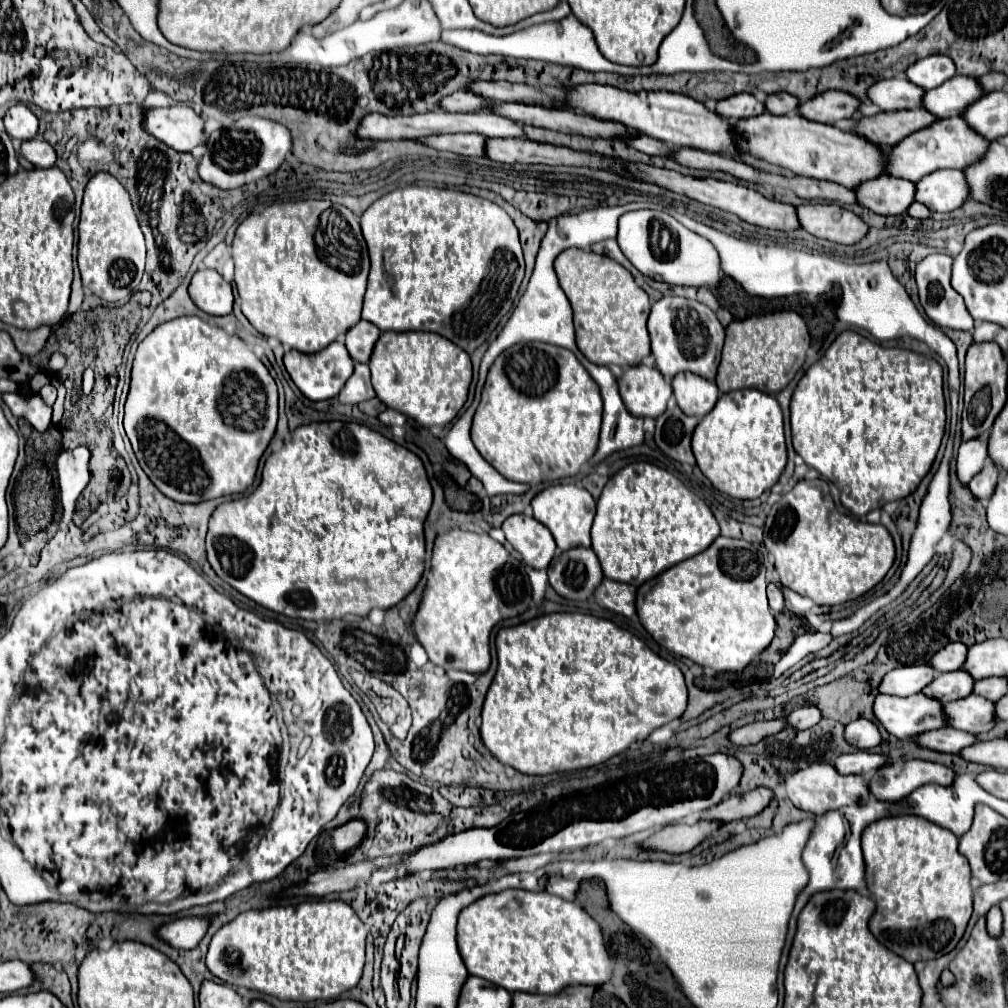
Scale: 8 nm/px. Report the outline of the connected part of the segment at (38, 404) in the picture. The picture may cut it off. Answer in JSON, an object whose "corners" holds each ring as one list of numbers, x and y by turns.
{"corners":[[16,392,4,393,4,403,10,407,14,417,26,417,36,431,44,433,44,431,50,429,52,407,42,403,42,399,38,395,32,395,30,399,24,399,22,395,18,395]]}

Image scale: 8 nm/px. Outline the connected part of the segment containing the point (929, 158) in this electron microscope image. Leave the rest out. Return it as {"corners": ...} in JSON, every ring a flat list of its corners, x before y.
{"corners":[[962,117,938,119,932,125,910,133,906,139,902,139,900,143,888,149,890,163,886,165,886,175,908,179,908,181,918,181,936,169,964,169,966,165,978,161,986,153,988,145,990,143,982,139,978,133,974,133,962,121]]}

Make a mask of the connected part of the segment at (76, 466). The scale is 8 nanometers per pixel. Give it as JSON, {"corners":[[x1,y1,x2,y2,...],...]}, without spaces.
{"corners":[[78,447,74,451,61,451,56,459,58,485,60,485,60,501,62,501,62,527,72,523,72,513,76,499,84,491,90,479,88,471,90,451,86,447]]}

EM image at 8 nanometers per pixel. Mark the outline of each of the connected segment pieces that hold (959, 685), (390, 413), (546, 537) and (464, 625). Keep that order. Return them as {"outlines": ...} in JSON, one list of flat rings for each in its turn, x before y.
{"outlines":[[[958,669,952,673,936,675,934,683,930,683,930,687,924,687,922,693,932,699,938,699,940,703,948,703,954,699,968,697,972,693,972,683,974,679,966,671]],[[394,409,382,411,382,413,378,415,378,419,380,419,384,425,388,425,388,427,392,427,392,425,404,425,404,423,406,423,406,417,404,417,402,413,394,411]],[[516,513,502,523,502,531,508,543,522,555,522,559,534,569,546,569,556,553,556,543,546,525,534,517]],[[450,529,446,533,436,535,434,539,430,577,426,581,418,611,414,615,414,633,434,665,442,669,484,673,490,667,492,627,502,619,510,619,524,613,530,601,532,601,532,589,524,565,516,557,512,557,512,553,504,545,494,541,488,533]]]}

